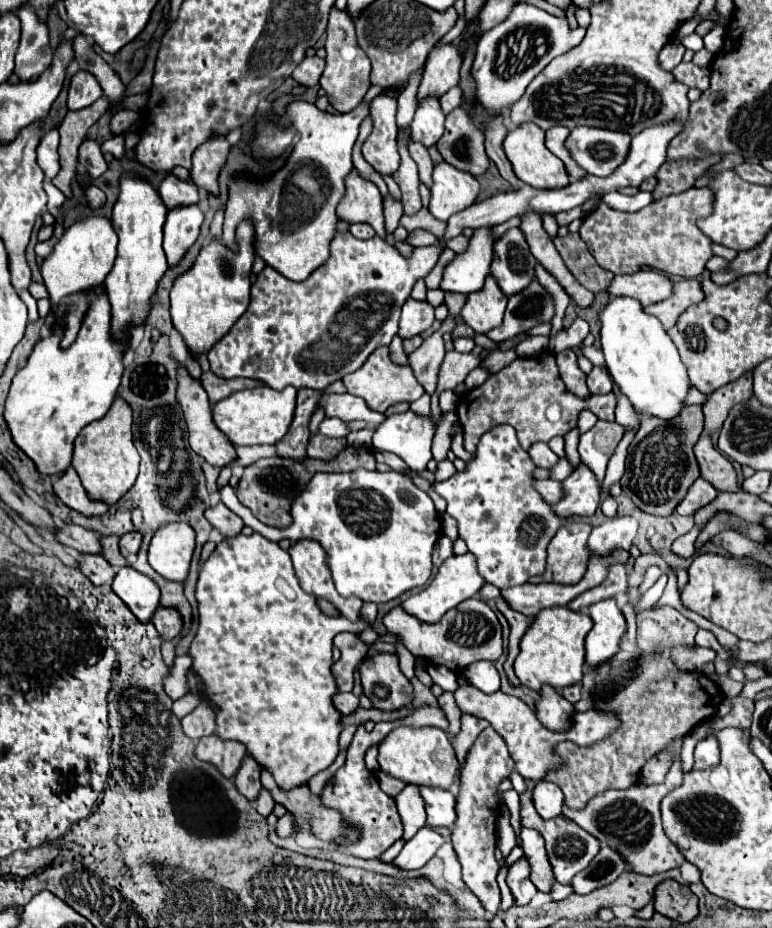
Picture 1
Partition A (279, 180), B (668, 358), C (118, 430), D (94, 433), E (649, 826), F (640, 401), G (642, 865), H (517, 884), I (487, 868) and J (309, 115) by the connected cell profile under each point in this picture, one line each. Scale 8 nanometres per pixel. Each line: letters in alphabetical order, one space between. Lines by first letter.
A J
B F
C D
E G
H
I

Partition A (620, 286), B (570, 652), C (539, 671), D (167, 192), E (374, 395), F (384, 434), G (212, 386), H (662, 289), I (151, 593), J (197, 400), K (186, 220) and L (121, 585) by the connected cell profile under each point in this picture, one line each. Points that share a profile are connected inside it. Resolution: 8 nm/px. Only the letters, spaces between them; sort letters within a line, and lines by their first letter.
A H
B C
D
E
F
G
I L
J
K

